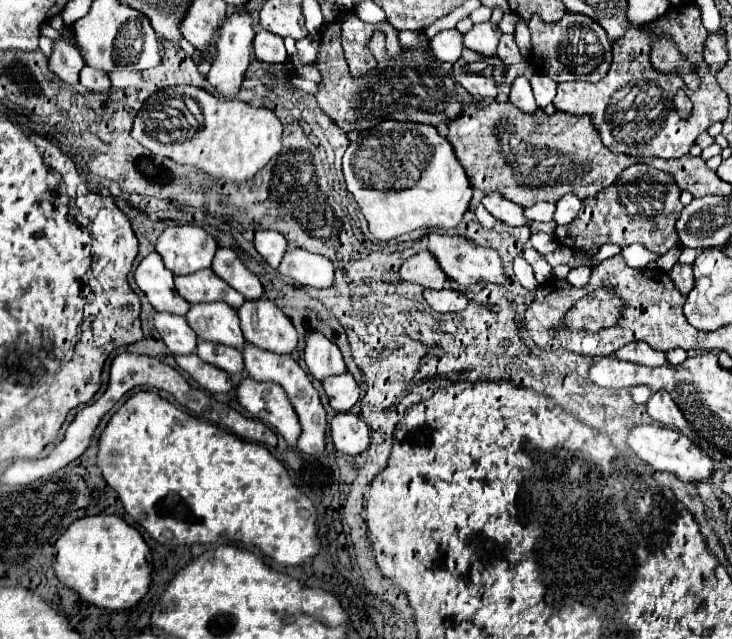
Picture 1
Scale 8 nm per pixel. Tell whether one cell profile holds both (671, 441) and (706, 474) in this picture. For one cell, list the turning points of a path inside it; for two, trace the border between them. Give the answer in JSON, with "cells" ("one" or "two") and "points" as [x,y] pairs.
{"cells":"one","points":[[667,449],[685,456]]}

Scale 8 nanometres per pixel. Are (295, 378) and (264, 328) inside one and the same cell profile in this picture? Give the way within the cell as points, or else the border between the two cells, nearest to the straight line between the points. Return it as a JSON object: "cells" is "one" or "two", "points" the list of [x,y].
{"cells":"two","points":[[246,342],[250,342],[251,344],[254,344],[255,346],[262,348],[263,350],[275,352],[275,354],[292,355]]}

